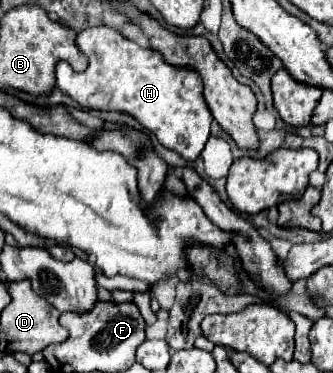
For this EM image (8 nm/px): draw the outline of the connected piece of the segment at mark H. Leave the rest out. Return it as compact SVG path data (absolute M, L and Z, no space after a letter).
M105 25L89 27L81 31L77 35L77 45L89 57L89 67L83 73L75 73L69 63L61 61L57 65L57 87L63 93L67 93L83 109L119 111L119 113L131 115L145 129L149 129L163 147L179 153L189 163L193 163L201 155L211 133L213 115L203 99L201 77L195 71L181 71L181 67L169 67L169 63L161 59L161 53L151 51L151 49L141 49L137 43L125 39L121 33Z

